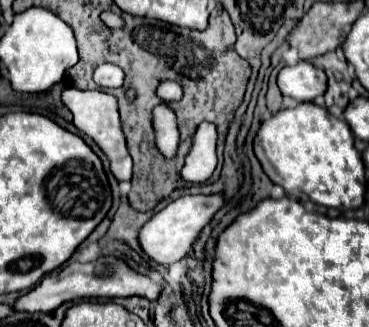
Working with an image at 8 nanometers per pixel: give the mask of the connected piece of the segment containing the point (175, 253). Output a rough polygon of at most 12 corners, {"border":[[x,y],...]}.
{"border":[[182,195],[138,229],[144,255],[170,265],[222,207]]}

